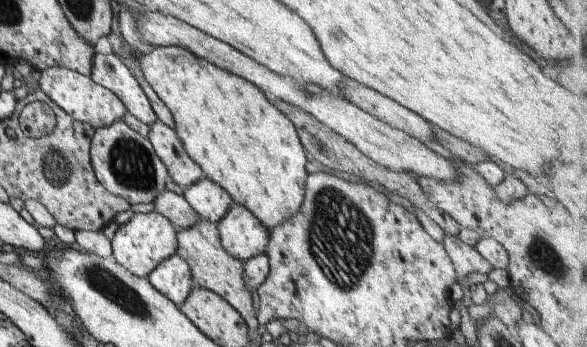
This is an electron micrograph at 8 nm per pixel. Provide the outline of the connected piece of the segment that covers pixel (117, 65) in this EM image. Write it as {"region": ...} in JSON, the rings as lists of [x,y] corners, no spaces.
{"region":[[[95,54],[93,57],[91,79],[98,85],[109,89],[119,97],[131,115],[137,117],[145,125],[152,126],[158,121],[156,112],[141,89],[136,77],[117,55]]]}

